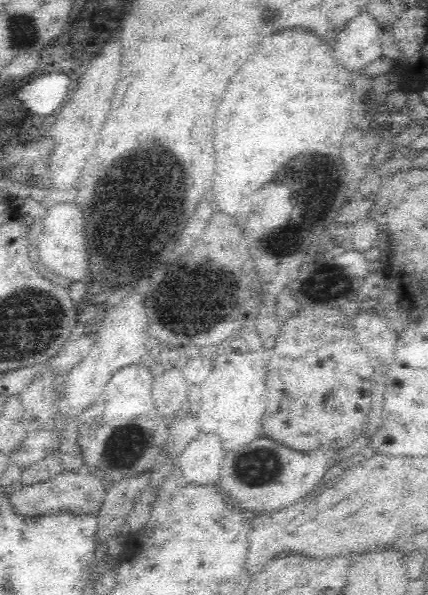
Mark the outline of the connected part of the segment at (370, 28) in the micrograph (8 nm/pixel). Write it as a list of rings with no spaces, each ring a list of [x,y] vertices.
[[[357,16],[357,18],[353,18],[339,34],[337,34],[337,38],[335,38],[335,44],[333,44],[333,48],[331,48],[331,54],[333,54],[333,58],[337,60],[337,62],[343,62],[343,66],[347,68],[347,70],[351,70],[353,66],[357,66],[357,68],[361,68],[361,66],[365,66],[365,64],[370,64],[373,60],[380,58],[381,54],[381,45],[383,41],[383,34],[375,20],[369,16]]]

